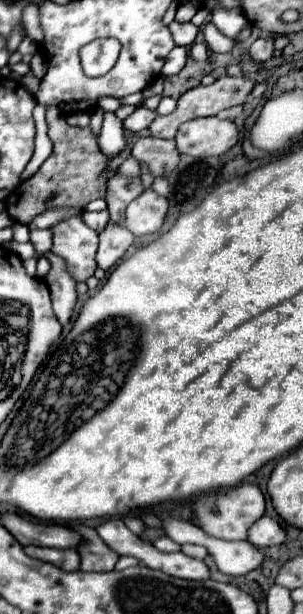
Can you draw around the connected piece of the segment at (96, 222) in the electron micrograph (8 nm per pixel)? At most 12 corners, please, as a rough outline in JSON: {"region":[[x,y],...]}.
{"region":[[84,211],[84,223],[96,233],[108,227],[108,211],[88,213]]}

